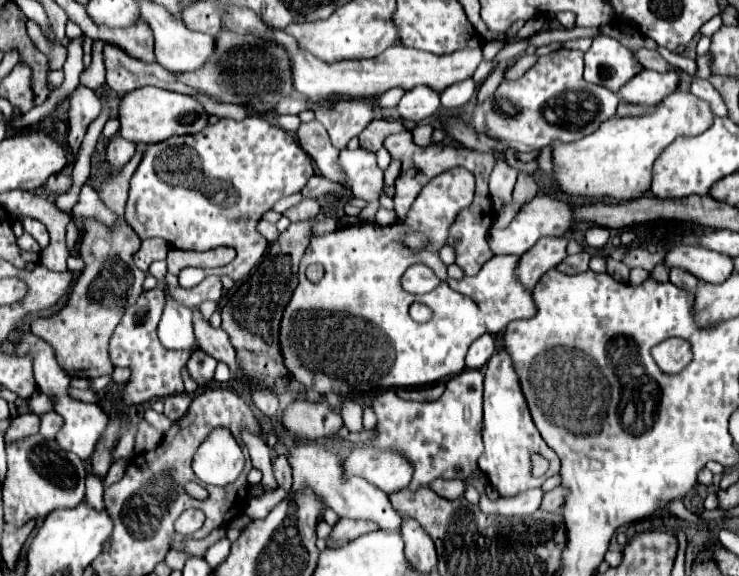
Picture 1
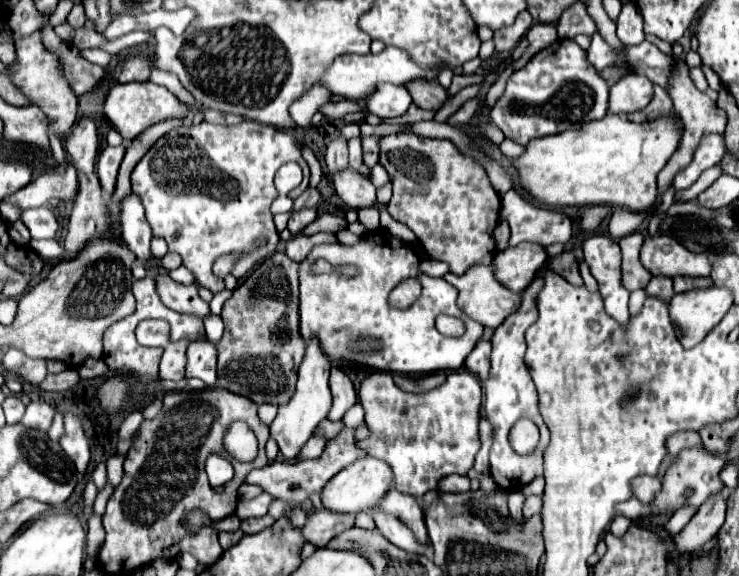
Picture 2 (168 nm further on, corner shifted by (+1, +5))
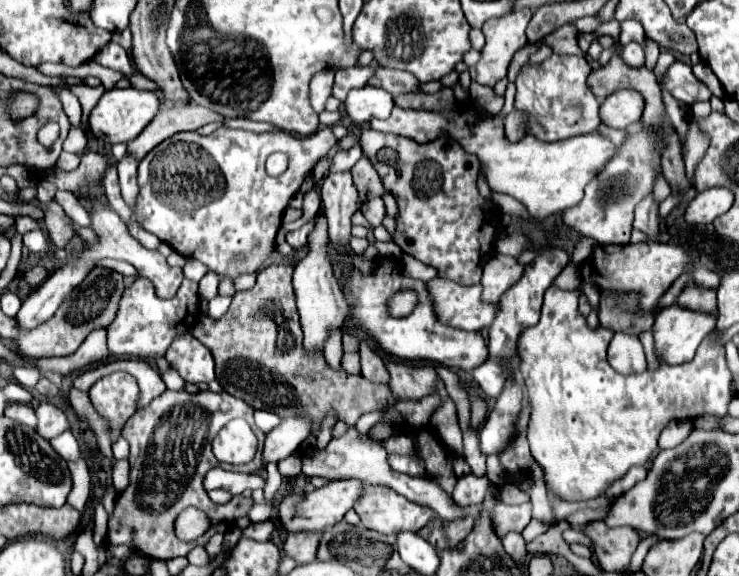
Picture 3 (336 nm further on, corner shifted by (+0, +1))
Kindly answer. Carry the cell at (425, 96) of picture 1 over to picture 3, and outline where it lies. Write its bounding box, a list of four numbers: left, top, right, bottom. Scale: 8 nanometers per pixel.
[344,86,394,124]

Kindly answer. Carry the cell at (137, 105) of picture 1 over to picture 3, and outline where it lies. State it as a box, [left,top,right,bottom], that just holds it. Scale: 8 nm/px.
[90,88,158,144]

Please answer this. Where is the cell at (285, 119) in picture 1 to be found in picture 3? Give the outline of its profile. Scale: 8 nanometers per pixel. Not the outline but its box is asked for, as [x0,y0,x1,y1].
[310,68,334,112]

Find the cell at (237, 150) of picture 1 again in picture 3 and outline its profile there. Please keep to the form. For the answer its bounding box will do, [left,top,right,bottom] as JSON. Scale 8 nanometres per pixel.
[134,128,336,278]

